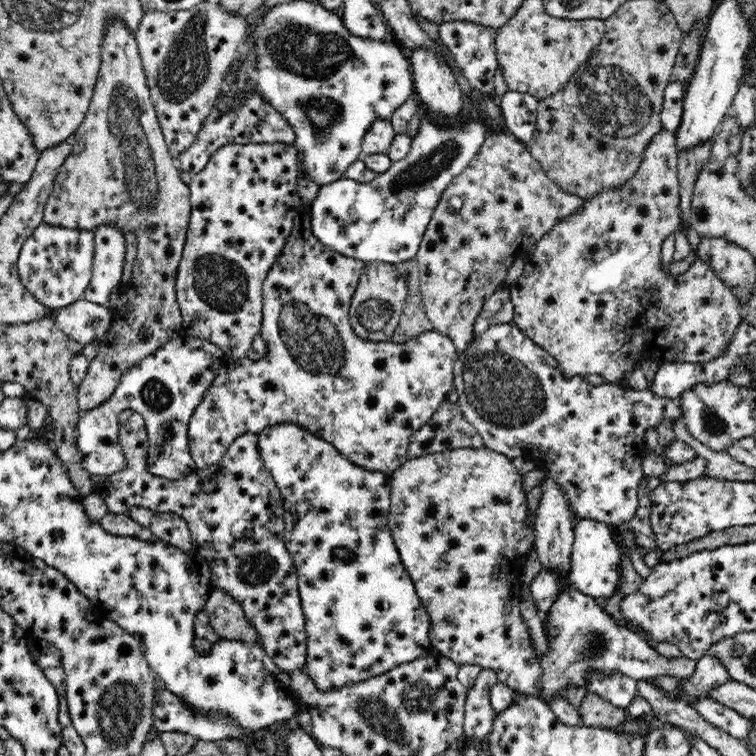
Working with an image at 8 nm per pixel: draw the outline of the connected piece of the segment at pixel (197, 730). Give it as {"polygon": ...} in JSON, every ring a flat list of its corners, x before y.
{"polygon":[[168,689,163,691,158,690,157,704,154,708,154,727,159,731,178,731,181,733,189,734,196,740,200,739,203,741,215,741,222,739,237,739,244,738,244,736,250,736,255,734,252,729,242,727,236,719,232,719,228,713,222,711,210,711,207,715,190,707,190,703,182,700,178,695,172,693]]}

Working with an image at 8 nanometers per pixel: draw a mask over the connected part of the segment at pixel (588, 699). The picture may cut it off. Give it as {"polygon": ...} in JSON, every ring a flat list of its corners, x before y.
{"polygon":[[587,691,581,700,580,724,589,727,614,729,626,719,626,712,604,700,600,695]]}

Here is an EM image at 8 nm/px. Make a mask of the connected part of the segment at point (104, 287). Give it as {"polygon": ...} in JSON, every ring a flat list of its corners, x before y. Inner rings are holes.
{"polygon":[[100,226,94,233,95,255,91,280,81,298,103,305,110,302,114,288,121,286,124,233,115,226]]}

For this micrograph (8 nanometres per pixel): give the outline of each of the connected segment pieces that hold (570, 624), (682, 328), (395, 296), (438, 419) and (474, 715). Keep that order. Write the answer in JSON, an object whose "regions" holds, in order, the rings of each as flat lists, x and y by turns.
{"regions":[[[564,588,554,607,547,613,550,620,544,632,548,631,548,652,542,656,542,700,546,703,558,693,564,694,568,684,585,686,585,674,592,669,602,673,624,673,637,681,655,678,660,674,688,677,694,672,697,661,686,656,668,658,653,650,636,633,624,628,608,616,597,600,573,588]],[[660,127,658,132,641,154,641,163,633,177,625,180,621,185,613,187,604,187,601,191,594,193,590,197,583,199,582,204,573,210,564,219,558,221,554,227,531,248,524,268,518,279,507,284,509,289,509,298,513,304,513,323,518,329,529,337,534,343,538,344,545,352,548,352,558,363,559,369,565,372,567,377,579,379,580,375,585,377,588,374,601,374,605,376,608,384,621,384,626,386,627,379,622,378,622,374,629,375,636,362,643,364,646,360,655,359,659,364,664,362,696,362,704,364,708,360,718,358,726,344,730,344,730,338,741,324,742,318,737,307,737,297,732,288,728,287,722,277,710,267,702,258,696,257,690,264,687,271,672,279,660,269,660,246,662,241,668,235,677,231,681,220,679,220,679,180,677,177,677,162,679,154,675,145,674,133]],[[378,261,365,263,359,284,349,304,352,331,365,342,389,341,398,329,406,298,408,298,408,281,394,264]],[[445,401,438,406,426,426,412,435,408,452,411,459,459,448,480,448,483,438,463,415,457,404]],[[482,669,473,685,467,688,463,706,463,732,471,742,483,745,499,712,490,703,490,690,499,682,497,673]]]}

